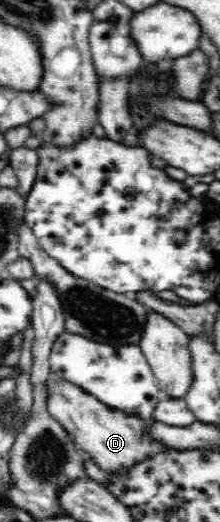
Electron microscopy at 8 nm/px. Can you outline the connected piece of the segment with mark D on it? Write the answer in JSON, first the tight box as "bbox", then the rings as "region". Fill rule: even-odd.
{"bbox":[47,381,172,475],"region":[[[65,381],[49,382],[47,410],[56,422],[60,422],[70,435],[76,437],[75,443],[90,454],[99,469],[110,474],[115,471],[122,475],[128,471],[128,467],[146,463],[160,452],[172,451],[166,443],[151,437],[152,419],[128,417],[124,411],[112,411],[110,407],[104,407],[99,399],[92,399],[92,395],[88,395],[82,387]]]}

